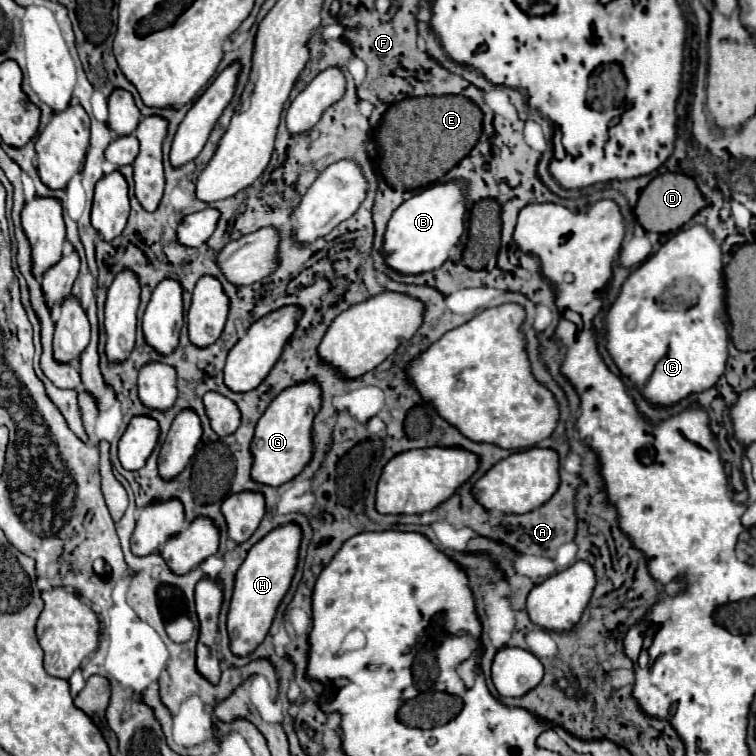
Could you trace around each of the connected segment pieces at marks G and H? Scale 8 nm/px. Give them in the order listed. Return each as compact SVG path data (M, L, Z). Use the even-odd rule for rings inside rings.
M304 380L300 384L288 386L272 400L264 416L258 420L256 434L252 440L252 454L254 454L252 478L256 482L280 486L296 478L310 464L314 452L312 422L314 416L320 412L320 408L322 408L322 388L318 380Z
M288 522L268 532L260 542L256 542L250 548L246 560L236 572L234 594L228 612L228 632L230 632L234 654L246 656L266 638L272 620L276 616L278 604L282 602L296 574L300 542L302 542L302 528L296 522Z

